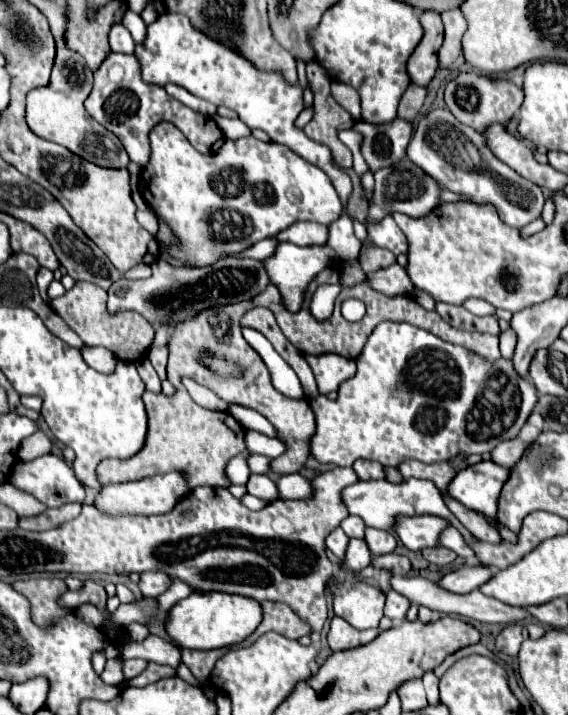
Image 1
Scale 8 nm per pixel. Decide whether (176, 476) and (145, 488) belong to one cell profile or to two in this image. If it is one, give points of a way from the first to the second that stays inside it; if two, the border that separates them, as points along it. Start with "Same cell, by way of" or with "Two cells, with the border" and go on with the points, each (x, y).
Same cell, by way of (162, 493)

